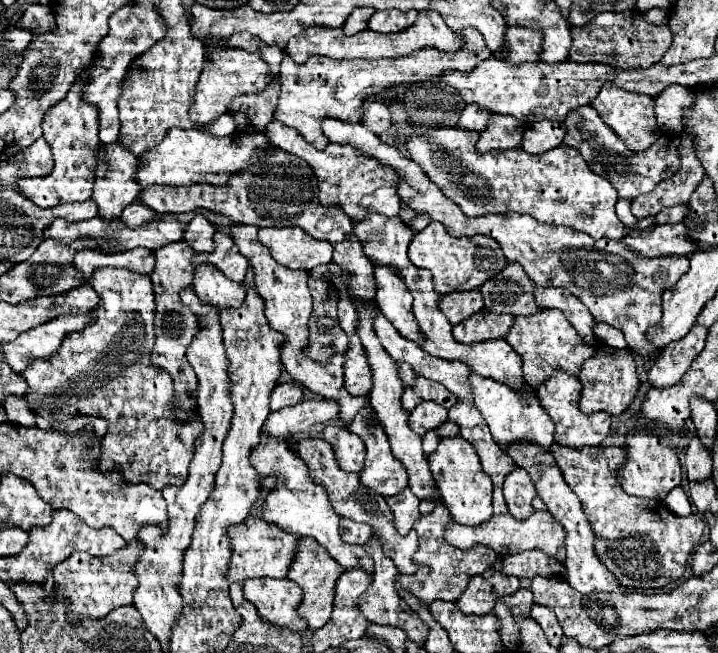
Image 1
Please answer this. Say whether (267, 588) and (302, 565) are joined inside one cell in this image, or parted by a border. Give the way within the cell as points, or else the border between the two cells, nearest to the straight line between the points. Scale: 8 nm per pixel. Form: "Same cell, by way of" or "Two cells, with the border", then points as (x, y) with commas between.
Two cells, with the border (286, 578), (297, 583), (302, 588), (303, 599), (301, 605), (297, 608), (297, 614), (304, 617), (305, 622), (308, 624), (309, 632)

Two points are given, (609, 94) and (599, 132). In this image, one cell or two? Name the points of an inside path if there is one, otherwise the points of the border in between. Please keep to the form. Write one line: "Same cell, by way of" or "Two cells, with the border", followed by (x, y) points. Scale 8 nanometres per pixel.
Two cells, with the border (592, 106), (600, 115), (602, 121), (608, 127), (611, 127), (612, 131), (618, 137), (621, 137), (621, 140), (624, 140), (626, 147), (634, 151)

